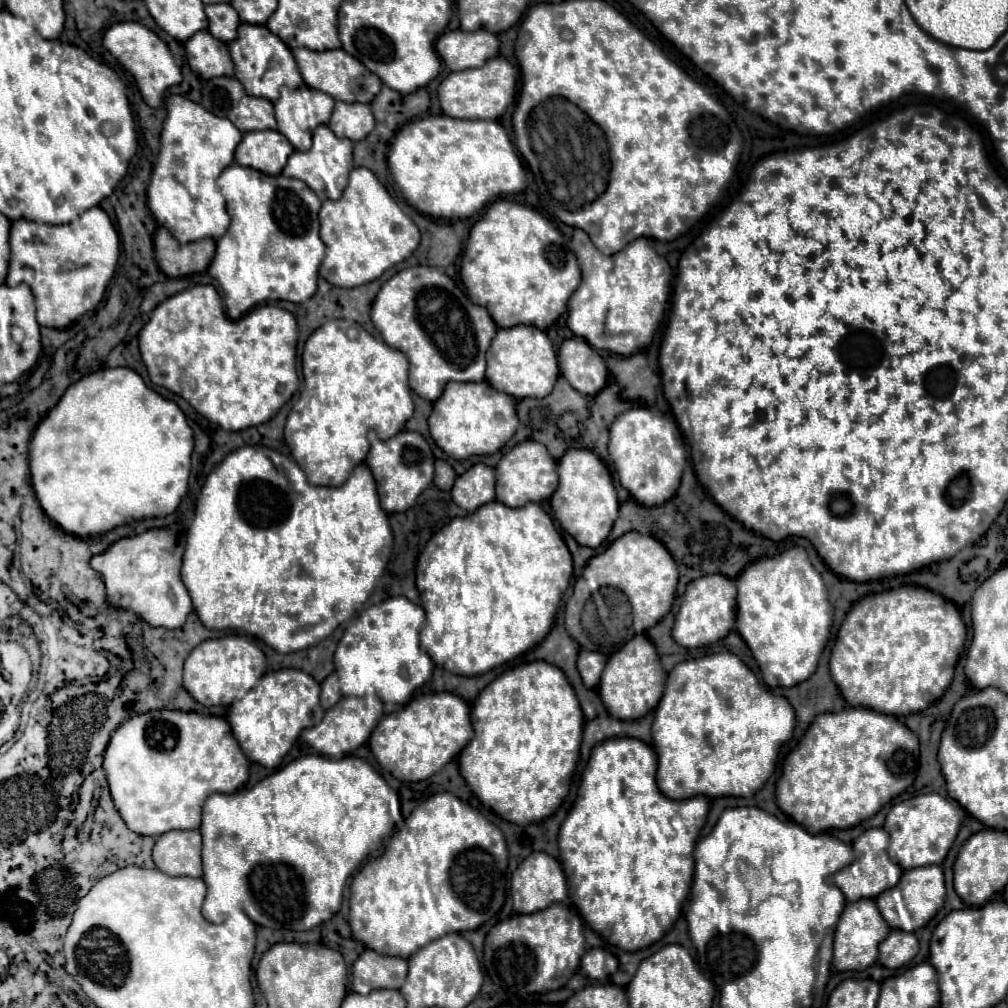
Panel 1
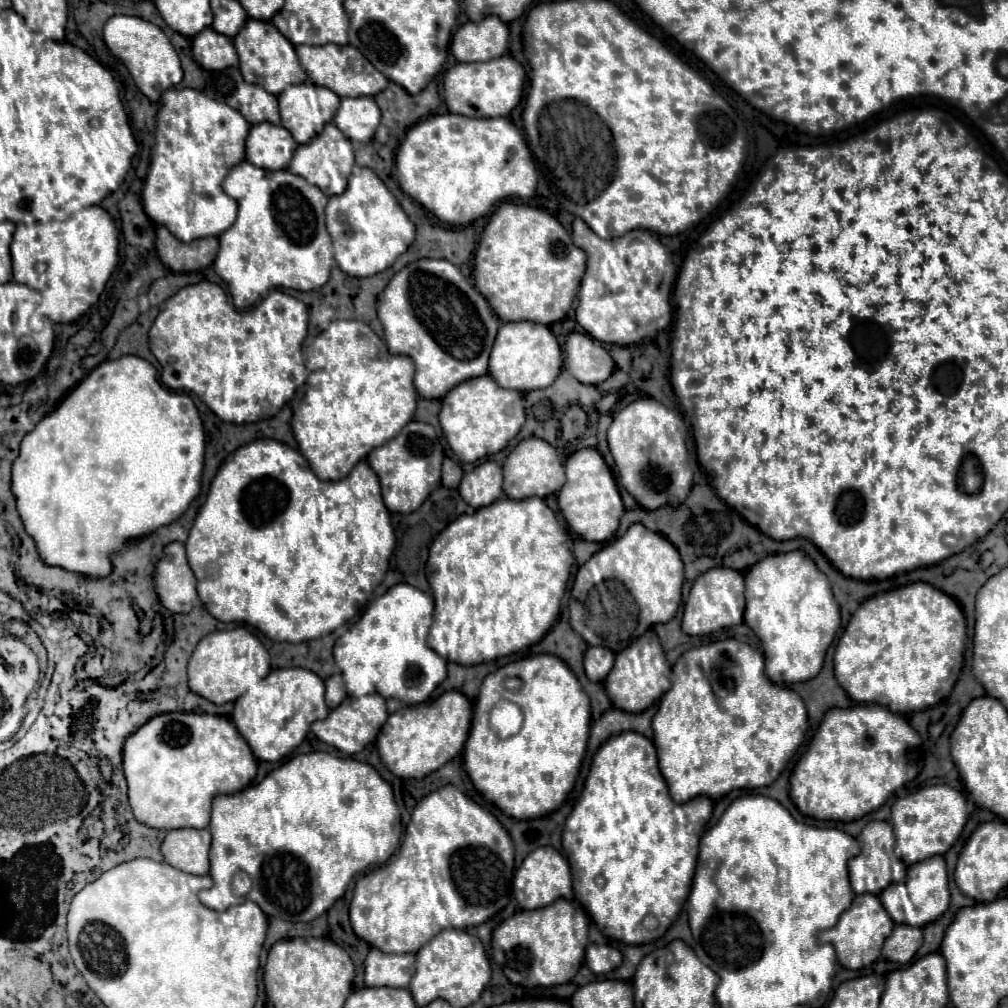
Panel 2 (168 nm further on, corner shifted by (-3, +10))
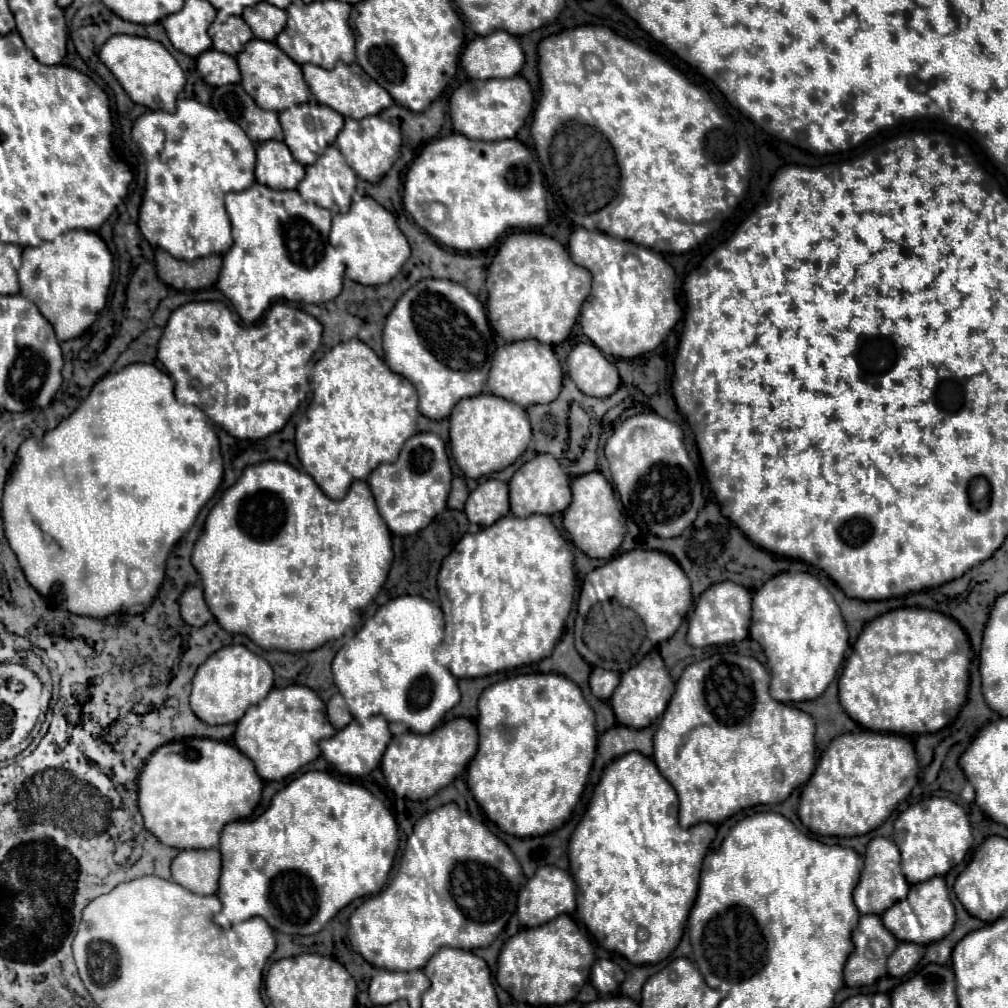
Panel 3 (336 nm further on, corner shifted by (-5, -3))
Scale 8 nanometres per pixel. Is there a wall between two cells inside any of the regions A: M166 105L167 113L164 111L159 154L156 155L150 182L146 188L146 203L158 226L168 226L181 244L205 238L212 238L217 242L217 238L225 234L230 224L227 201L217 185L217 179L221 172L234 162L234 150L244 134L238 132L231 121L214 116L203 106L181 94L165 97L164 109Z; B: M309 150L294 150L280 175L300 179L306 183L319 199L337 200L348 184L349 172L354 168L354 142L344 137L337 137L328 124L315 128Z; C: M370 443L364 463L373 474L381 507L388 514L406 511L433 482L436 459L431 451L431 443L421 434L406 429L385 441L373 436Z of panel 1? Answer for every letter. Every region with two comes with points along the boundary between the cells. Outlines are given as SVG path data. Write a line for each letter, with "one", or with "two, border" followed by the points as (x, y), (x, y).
A: one
B: one
C: one

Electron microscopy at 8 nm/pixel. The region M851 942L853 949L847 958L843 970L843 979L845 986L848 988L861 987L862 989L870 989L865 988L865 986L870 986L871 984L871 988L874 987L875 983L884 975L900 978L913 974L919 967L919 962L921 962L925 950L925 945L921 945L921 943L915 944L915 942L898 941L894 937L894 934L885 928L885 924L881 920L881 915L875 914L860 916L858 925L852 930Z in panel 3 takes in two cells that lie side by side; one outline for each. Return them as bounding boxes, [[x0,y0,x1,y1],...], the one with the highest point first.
[[843,914,899,989],[886,941,925,978]]

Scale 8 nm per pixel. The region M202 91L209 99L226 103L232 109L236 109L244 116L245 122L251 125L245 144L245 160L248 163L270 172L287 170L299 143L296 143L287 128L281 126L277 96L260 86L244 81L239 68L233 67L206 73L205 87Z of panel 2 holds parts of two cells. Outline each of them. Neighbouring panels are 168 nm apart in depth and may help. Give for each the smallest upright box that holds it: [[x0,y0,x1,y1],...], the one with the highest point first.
[[202,68,281,126],[245,123,299,172]]

